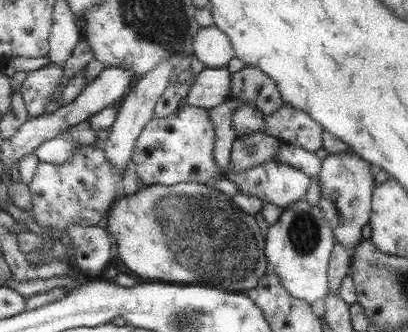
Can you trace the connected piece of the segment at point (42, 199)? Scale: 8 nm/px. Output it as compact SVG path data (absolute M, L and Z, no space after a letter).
M99 143L80 146L67 162L61 164L40 162L29 186L34 219L42 227L57 227L62 232L70 224L101 225L107 211L122 194L122 181L123 173L108 161Z

